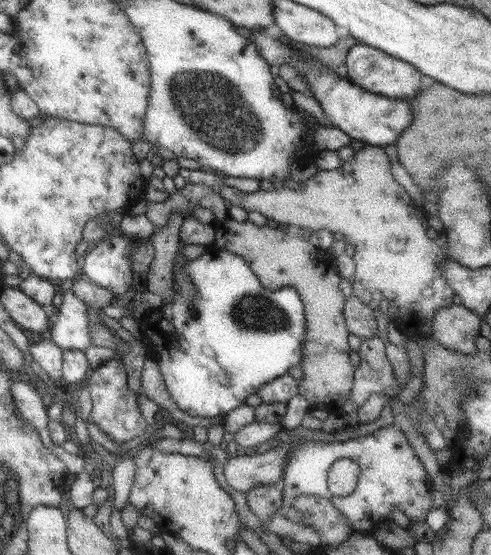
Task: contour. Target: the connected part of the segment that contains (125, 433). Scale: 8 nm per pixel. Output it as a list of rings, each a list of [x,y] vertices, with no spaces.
[[[117,360],[101,363],[91,370],[86,385],[91,395],[89,422],[95,424],[113,443],[123,442],[128,447],[133,447],[139,442],[147,423],[139,412],[136,394],[127,387],[127,375],[122,363]]]

